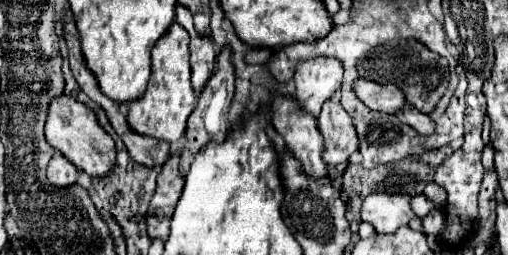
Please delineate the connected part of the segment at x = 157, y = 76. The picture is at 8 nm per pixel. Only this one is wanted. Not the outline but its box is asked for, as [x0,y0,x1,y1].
[127,23,195,141]

